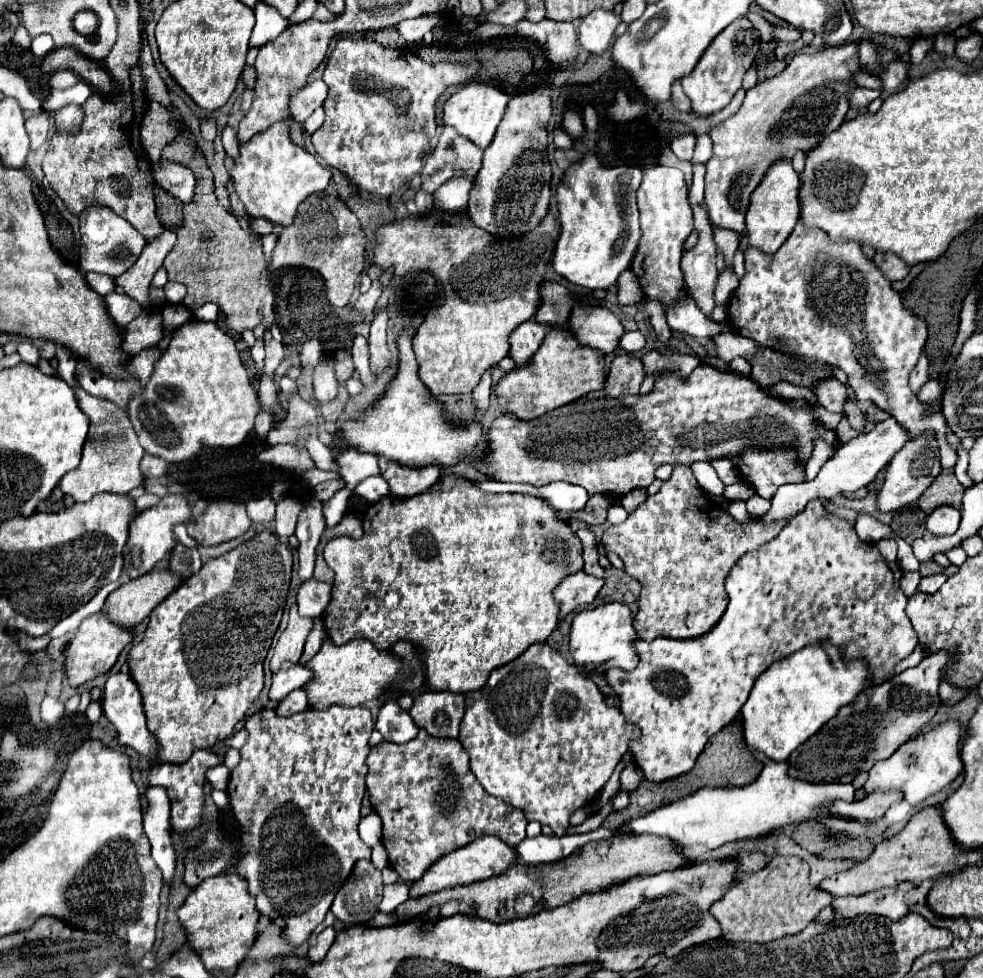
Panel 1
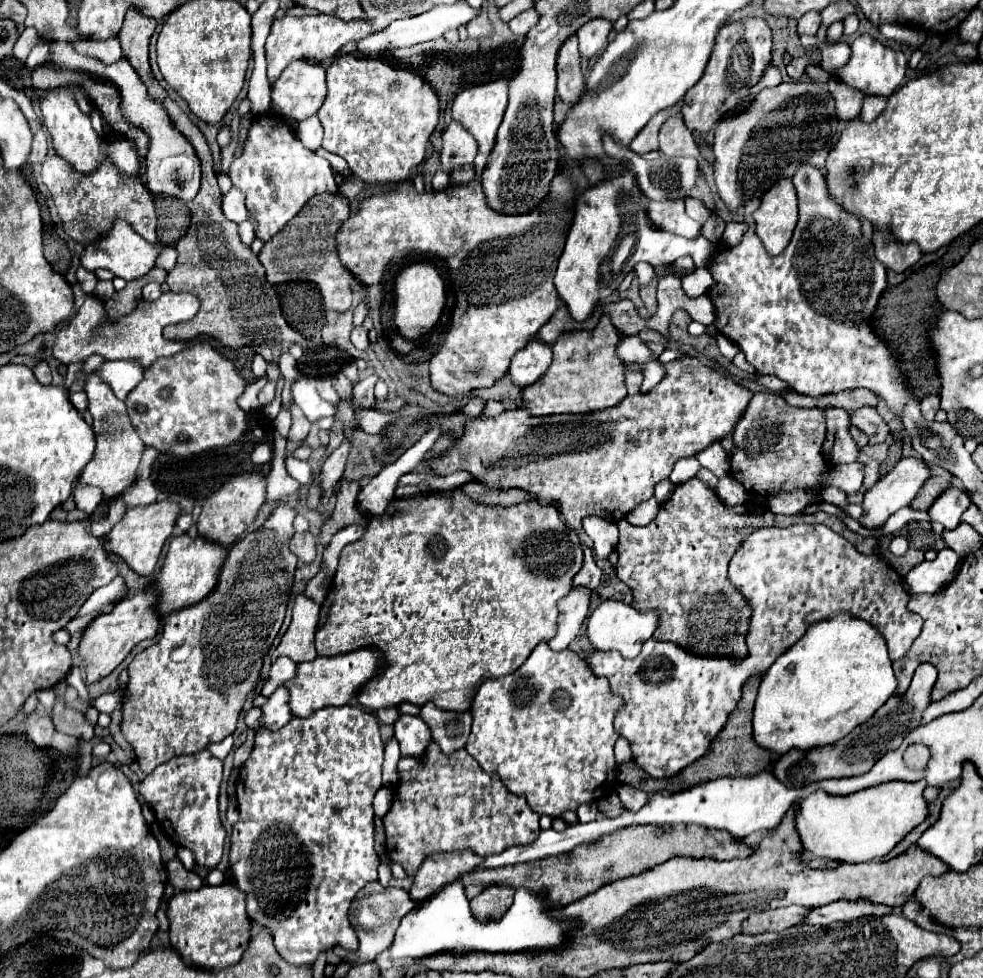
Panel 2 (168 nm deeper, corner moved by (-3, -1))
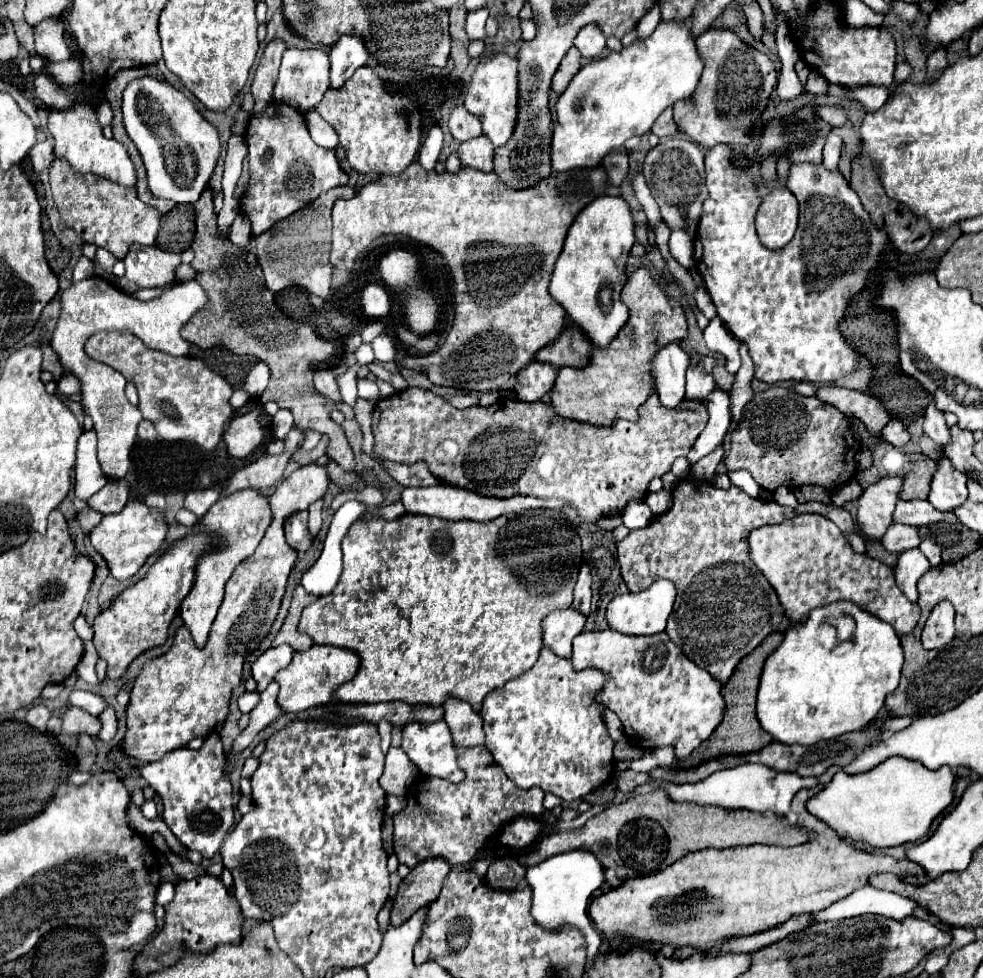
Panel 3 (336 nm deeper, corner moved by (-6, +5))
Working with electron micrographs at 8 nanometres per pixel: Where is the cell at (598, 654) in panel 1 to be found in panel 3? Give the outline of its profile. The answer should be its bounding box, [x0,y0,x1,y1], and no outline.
[607,580,677,636]

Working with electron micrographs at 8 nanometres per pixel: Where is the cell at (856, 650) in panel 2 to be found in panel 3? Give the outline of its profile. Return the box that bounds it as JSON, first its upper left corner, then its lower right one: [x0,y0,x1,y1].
[757,601,903,746]

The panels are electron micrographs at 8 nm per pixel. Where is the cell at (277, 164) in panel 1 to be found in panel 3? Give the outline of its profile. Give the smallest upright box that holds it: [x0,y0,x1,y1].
[241,104,347,234]

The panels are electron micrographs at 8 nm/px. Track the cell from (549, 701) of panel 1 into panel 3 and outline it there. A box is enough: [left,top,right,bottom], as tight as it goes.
[481,648,615,802]

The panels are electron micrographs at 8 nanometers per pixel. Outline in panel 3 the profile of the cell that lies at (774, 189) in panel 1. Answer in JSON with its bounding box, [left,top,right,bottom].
[755,188,799,250]

